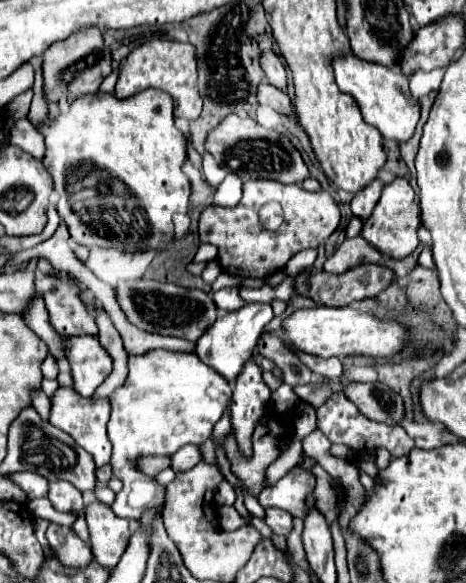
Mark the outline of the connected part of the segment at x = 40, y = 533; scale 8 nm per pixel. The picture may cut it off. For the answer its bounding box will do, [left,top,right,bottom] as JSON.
[34,518,51,559]

